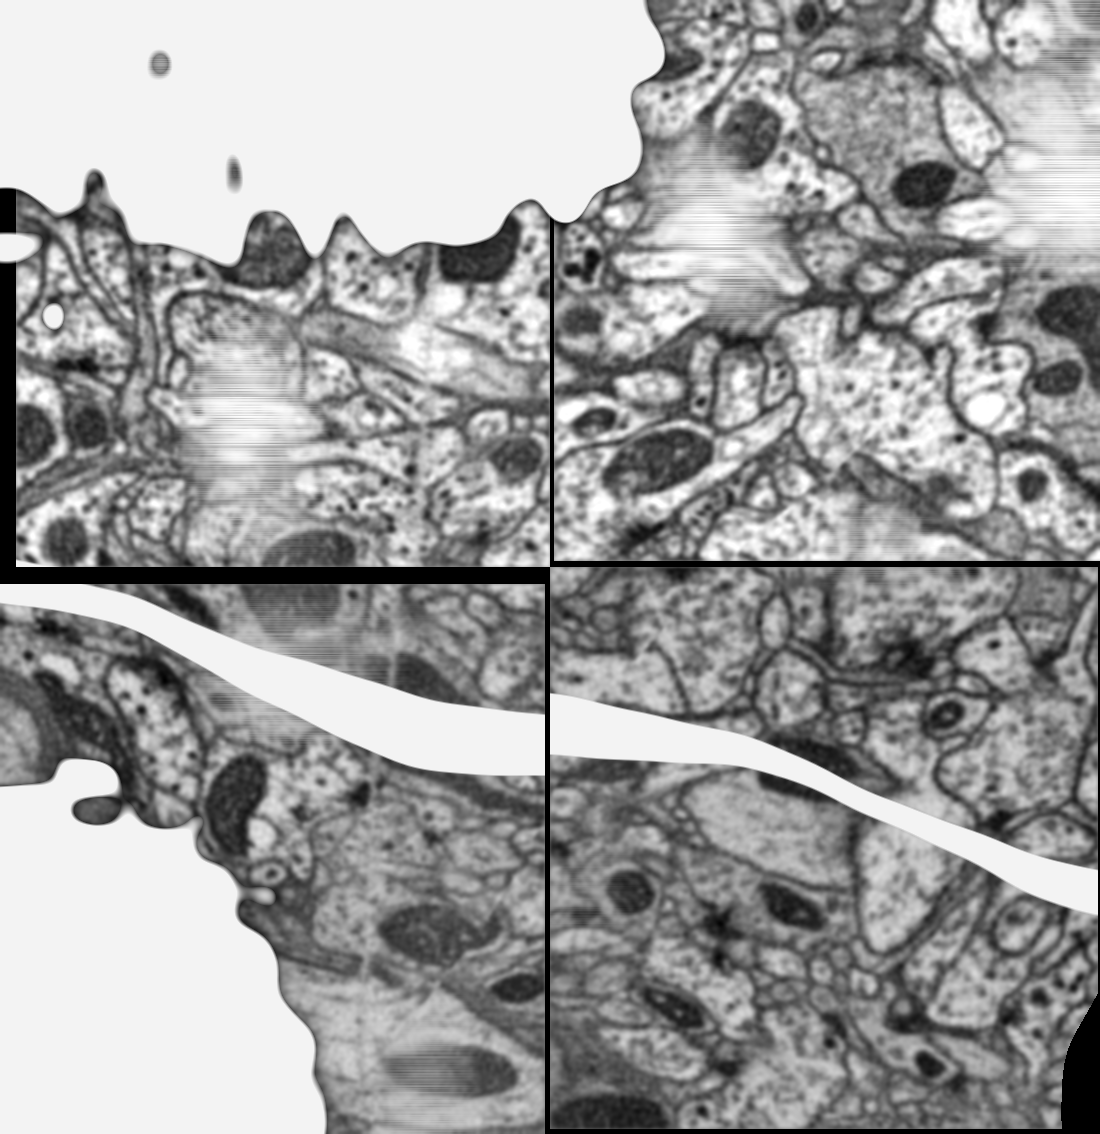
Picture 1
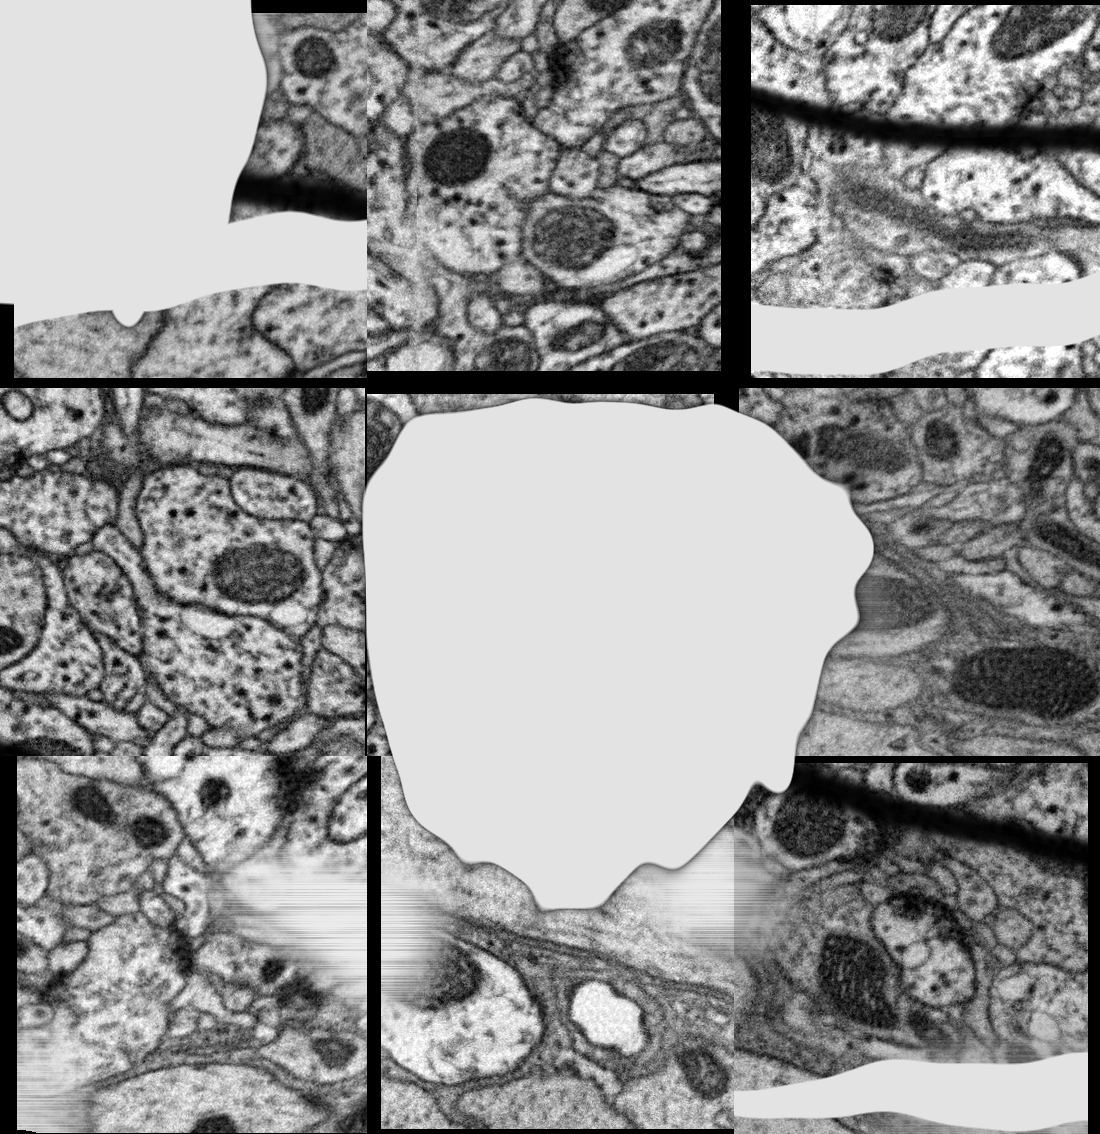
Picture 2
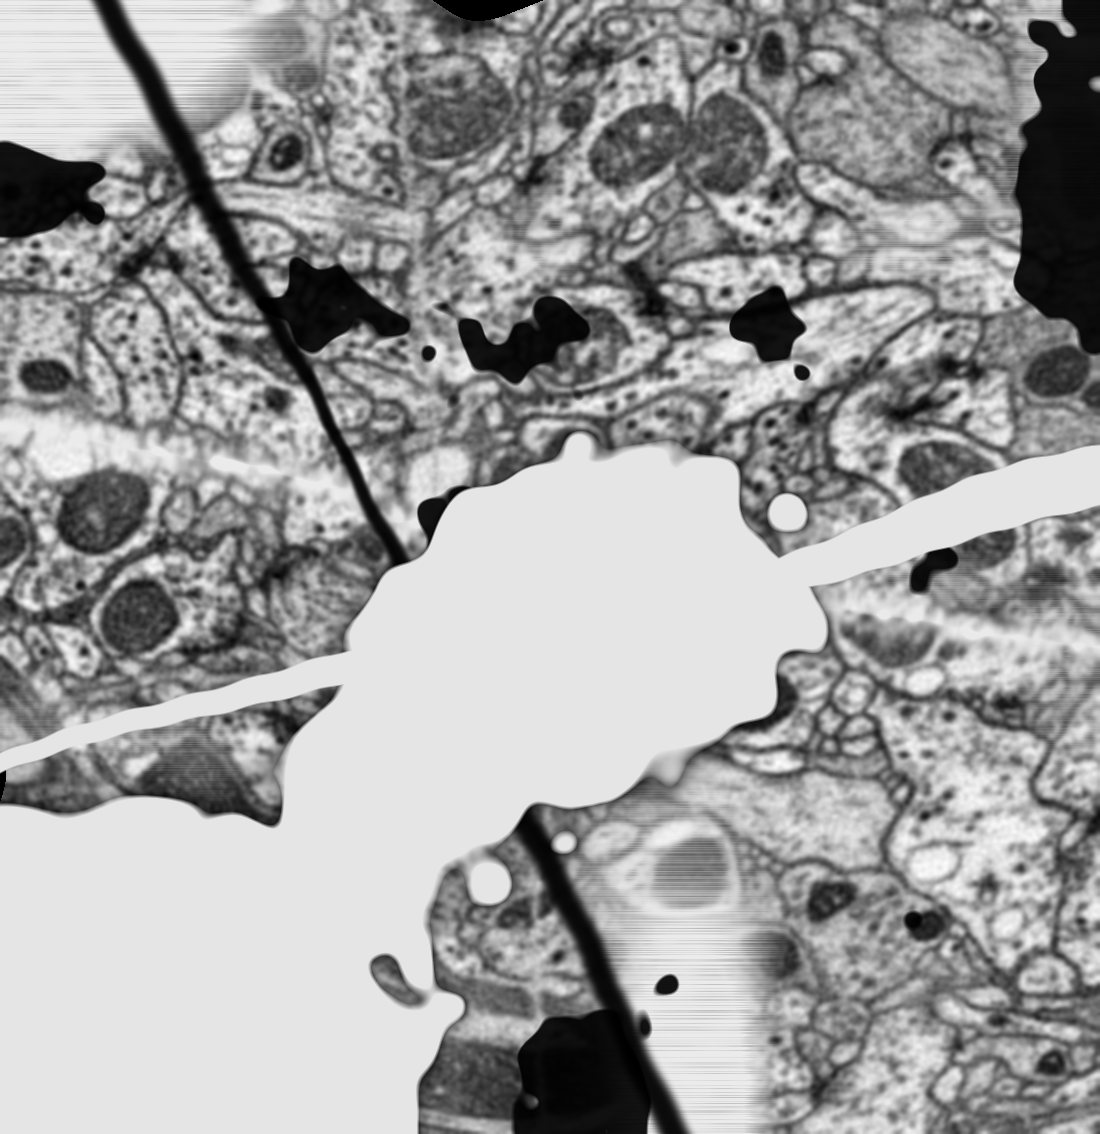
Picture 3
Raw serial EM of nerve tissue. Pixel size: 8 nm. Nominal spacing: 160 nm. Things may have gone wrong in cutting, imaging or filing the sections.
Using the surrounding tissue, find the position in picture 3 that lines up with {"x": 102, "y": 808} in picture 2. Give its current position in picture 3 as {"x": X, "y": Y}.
{"x": 875, "y": 906}

